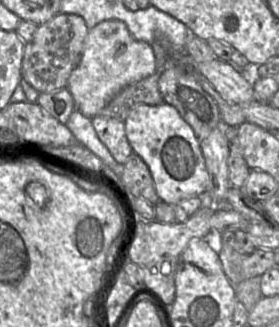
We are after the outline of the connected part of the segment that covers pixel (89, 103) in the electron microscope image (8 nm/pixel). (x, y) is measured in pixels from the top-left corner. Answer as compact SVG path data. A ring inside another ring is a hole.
M105 20L89 29L80 61L71 72L66 88L73 97L75 109L93 118L120 90L152 75L155 70L156 59L152 46L135 39L124 22Z

